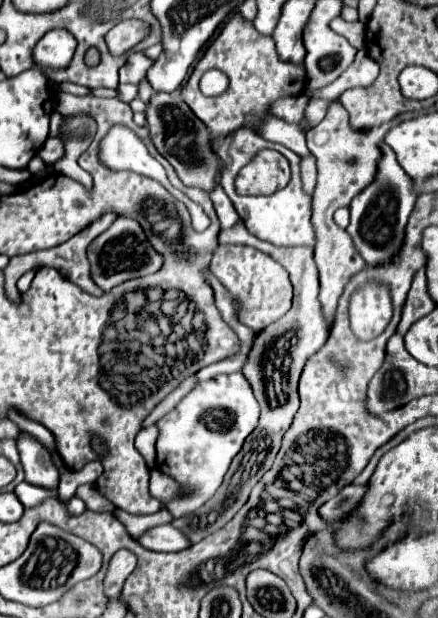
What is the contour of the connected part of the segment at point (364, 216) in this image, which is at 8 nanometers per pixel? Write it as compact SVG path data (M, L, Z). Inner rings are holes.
M388 145L382 147L382 157L378 165L378 175L372 185L360 197L352 199L350 205L350 225L346 227L348 235L354 241L356 251L362 255L362 259L370 265L386 265L390 263L402 249L404 245L404 233L406 233L406 223L408 217L414 209L414 189L410 177L404 173L404 169L398 165L396 155Z

